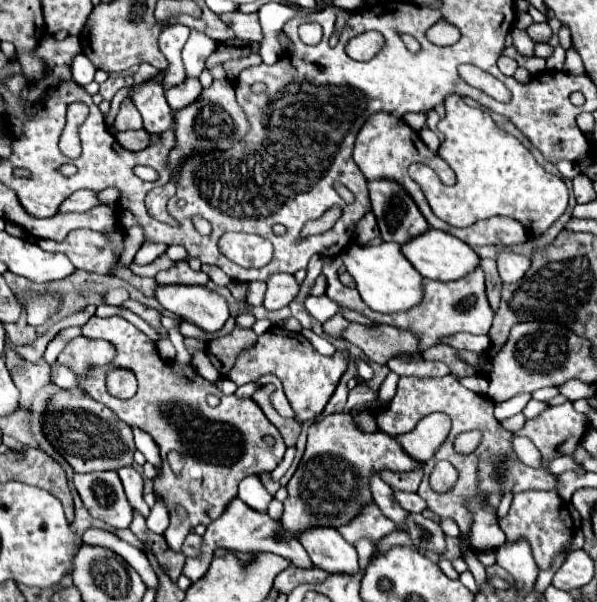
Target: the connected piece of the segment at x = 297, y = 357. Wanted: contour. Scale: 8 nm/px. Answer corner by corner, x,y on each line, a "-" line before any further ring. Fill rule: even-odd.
276,327
272,331
262,333
254,347
244,349
238,355
236,365
228,373
228,379
232,379
236,385
242,385
242,379
256,379
264,373
274,373
282,381
284,393
296,416
304,422
308,419
315,420
324,411
340,377
348,369
348,361
350,361
348,351
336,351
334,355
326,357
320,355
302,333
292,333

